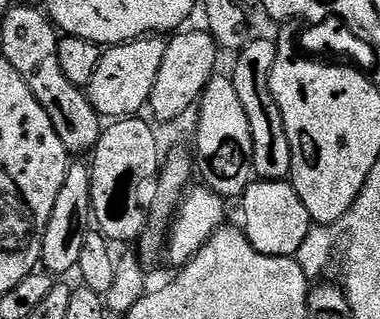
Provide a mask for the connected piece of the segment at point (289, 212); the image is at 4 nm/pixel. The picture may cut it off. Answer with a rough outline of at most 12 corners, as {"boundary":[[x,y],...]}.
{"boundary":[[254,180],[242,229],[262,256],[291,258],[314,223],[291,181]]}

